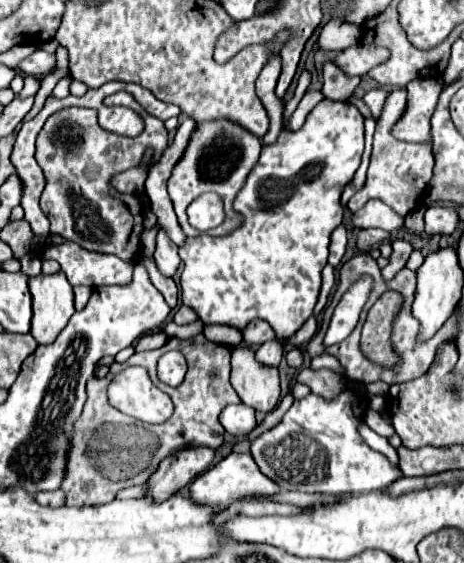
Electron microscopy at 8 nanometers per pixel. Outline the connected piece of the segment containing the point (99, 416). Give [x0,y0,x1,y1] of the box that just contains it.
[61,334,240,506]

